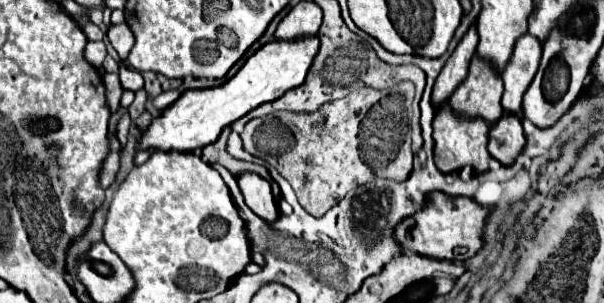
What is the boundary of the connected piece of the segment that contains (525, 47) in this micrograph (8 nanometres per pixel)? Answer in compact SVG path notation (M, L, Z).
M524 35L522 39L516 41L512 59L502 73L502 81L504 81L502 107L510 115L520 117L522 113L522 95L538 71L540 55L542 55L540 49L542 47L538 39L532 35Z

